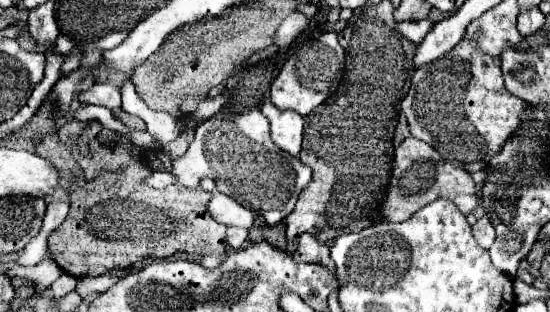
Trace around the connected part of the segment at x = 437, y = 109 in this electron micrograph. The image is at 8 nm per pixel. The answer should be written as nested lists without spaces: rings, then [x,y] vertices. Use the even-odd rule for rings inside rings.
[[[464,38],[446,56],[416,70],[402,106],[412,136],[428,142],[452,166],[478,172],[516,130],[526,102],[508,94],[496,58],[484,54],[476,40]],[[478,126],[482,126],[482,136]]]

